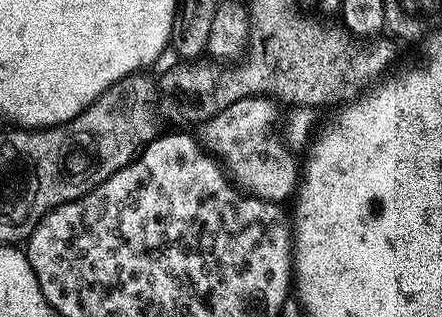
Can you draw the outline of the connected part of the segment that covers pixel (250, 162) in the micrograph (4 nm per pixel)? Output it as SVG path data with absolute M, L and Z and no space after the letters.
M268 96L239 98L239 102L231 102L227 110L219 110L219 114L200 125L199 143L205 152L219 161L229 180L246 196L285 202L297 191L299 160L285 149L284 142L273 133L277 108L278 105Z

